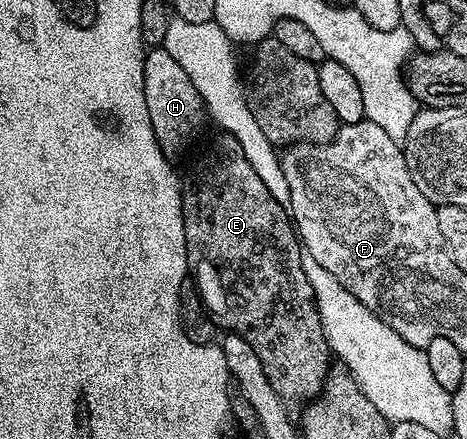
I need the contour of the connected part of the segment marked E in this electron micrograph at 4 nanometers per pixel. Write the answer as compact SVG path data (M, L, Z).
M223 132L219 135L221 135L220 138L213 139L211 147L200 156L199 163L195 166L195 171L188 178L185 178L181 186L183 191L183 227L185 228L189 274L195 281L195 287L198 290L197 298L205 307L206 313L219 326L220 324L223 325L222 329L224 331L241 336L249 344L249 348L253 348L253 352L257 352L257 360L261 360L261 368L265 368L265 376L269 376L269 384L273 384L273 392L277 392L277 396L288 403L300 402L300 404L303 404L308 400L314 400L319 397L319 393L323 390L323 382L327 379L327 375L333 366L331 346L327 343L326 336L323 335L321 316L315 303L317 286L314 281L311 283L311 278L307 275L306 268L303 267L305 251L300 243L295 223L288 207L276 200L269 192L269 188L265 188L265 184L261 184L255 167L247 159L245 147L229 132Z

